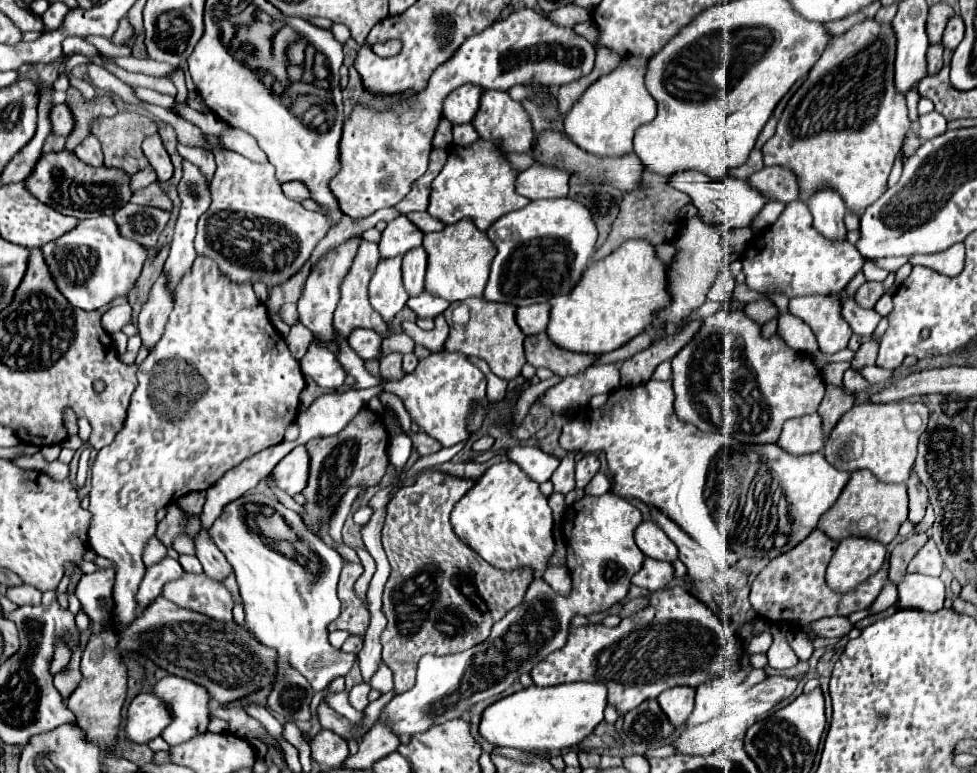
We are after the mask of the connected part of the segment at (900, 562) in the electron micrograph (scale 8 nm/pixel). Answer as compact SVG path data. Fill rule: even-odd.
M913 534L909 538L905 538L901 544L895 546L895 550L891 552L891 558L889 558L889 578L891 582L897 586L903 576L905 576L905 568L907 564L911 562L911 558L927 544L927 536L925 534Z

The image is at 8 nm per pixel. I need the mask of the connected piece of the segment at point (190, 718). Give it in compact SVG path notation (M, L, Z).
M165 676L161 678L157 684L155 684L155 694L167 702L169 710L171 710L171 716L173 716L173 722L171 726L161 734L165 738L165 742L169 746L177 746L177 744L183 744L187 740L191 740L193 736L197 734L203 734L207 732L207 726L209 726L209 720L211 720L211 714L209 714L209 692L191 682L191 680L185 680L185 678L179 678L179 676Z

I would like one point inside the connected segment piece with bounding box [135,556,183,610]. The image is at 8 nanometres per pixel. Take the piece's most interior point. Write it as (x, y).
(156, 577)

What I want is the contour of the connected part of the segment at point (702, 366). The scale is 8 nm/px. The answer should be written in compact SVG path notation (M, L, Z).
M717 312L705 318L693 340L673 358L671 382L675 390L675 414L681 420L705 432L733 436L743 444L777 442L785 420L817 412L825 394L823 376L813 362L789 348L777 334L769 340L761 338L761 328L751 322L745 312Z

